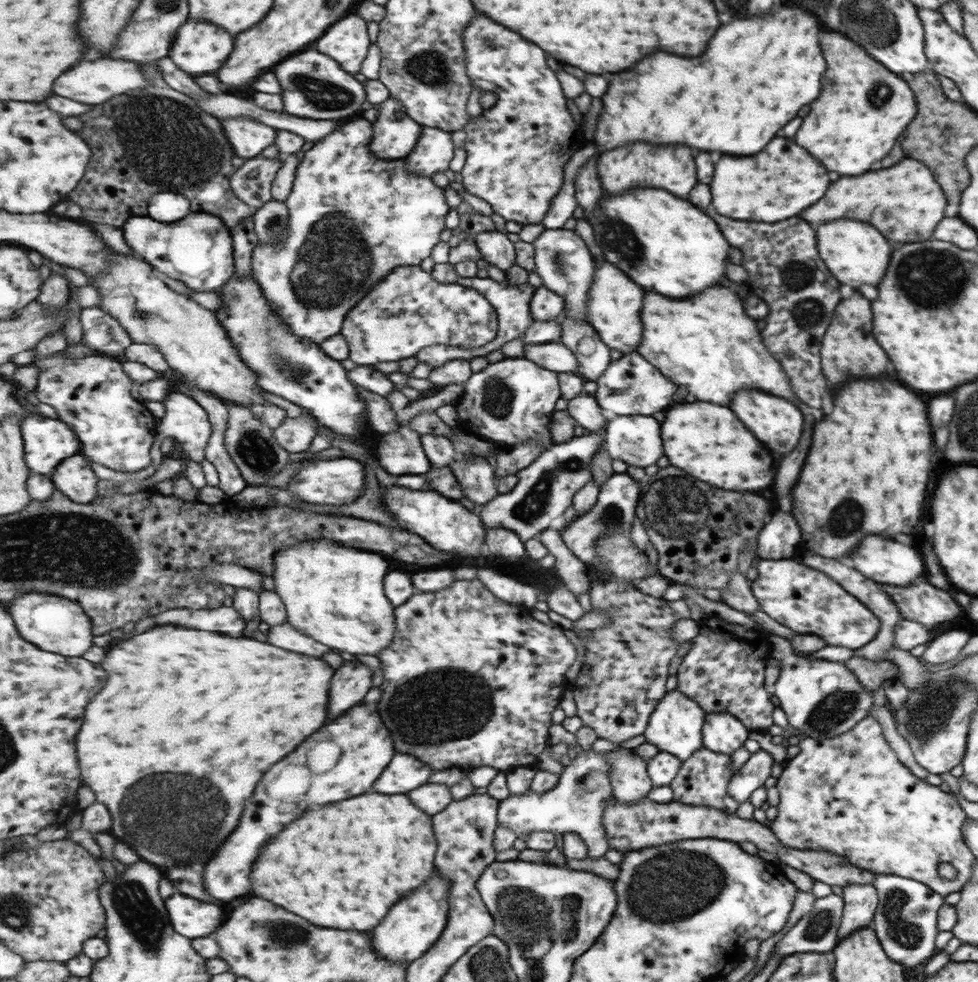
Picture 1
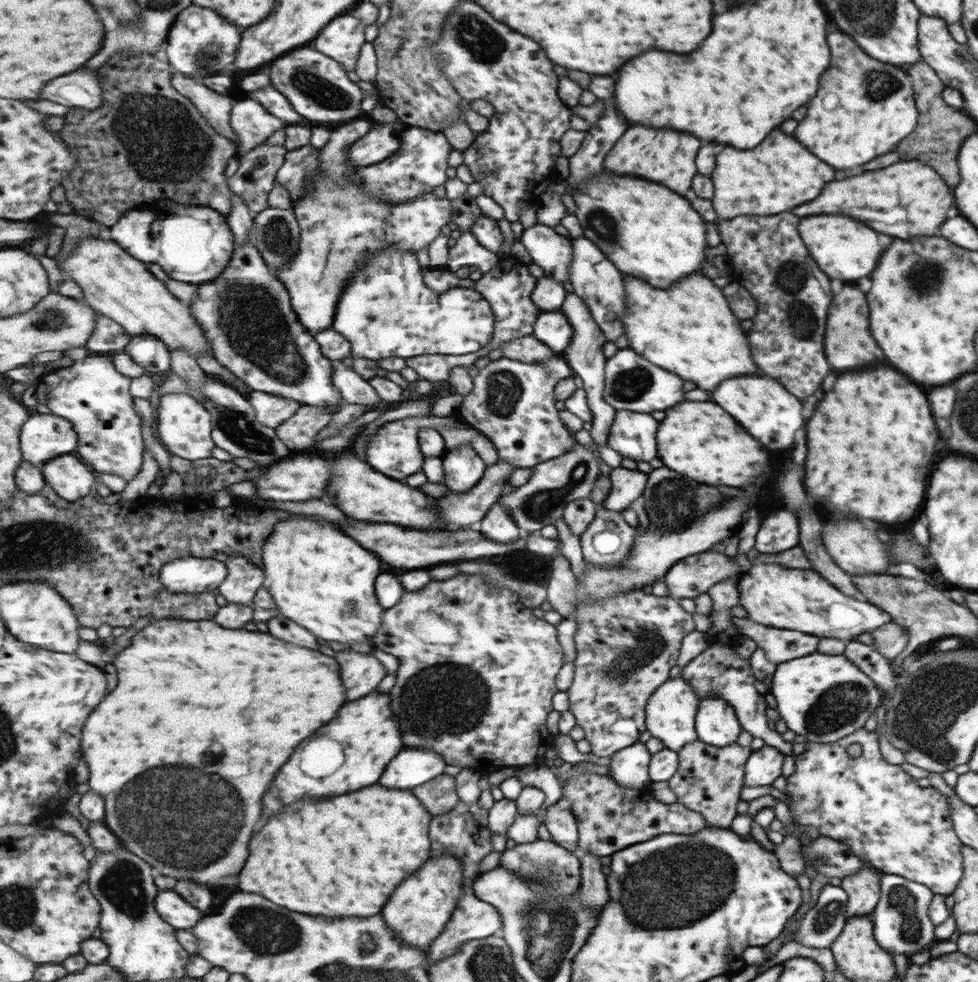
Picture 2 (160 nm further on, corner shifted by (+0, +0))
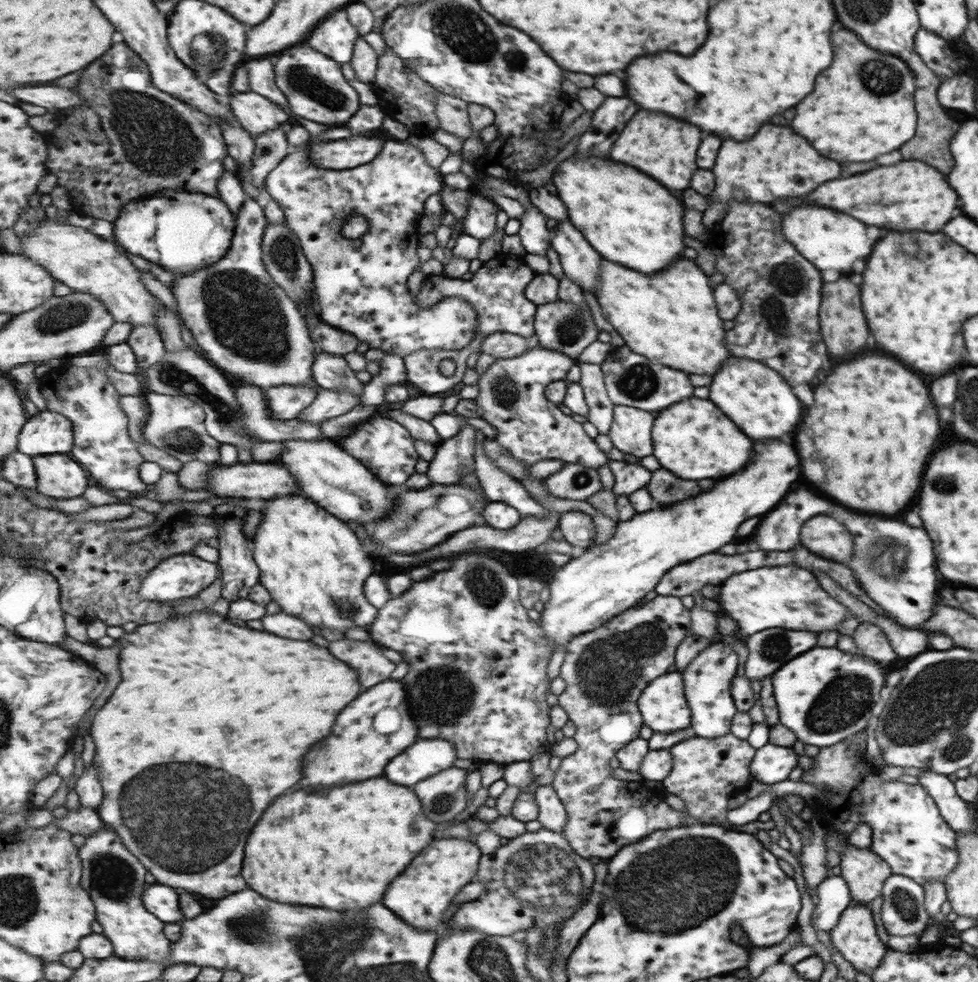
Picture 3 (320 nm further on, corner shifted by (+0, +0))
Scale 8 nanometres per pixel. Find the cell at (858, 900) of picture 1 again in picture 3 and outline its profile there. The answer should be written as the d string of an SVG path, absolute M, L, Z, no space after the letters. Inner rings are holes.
M847 844L840 856L841 878L846 882L853 905L867 904L881 894L891 868L869 848Z

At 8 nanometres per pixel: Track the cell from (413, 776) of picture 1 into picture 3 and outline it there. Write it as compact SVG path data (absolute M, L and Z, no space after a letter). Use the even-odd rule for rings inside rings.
M443 738L419 740L401 758L395 758L389 764L385 776L391 782L415 786L429 776L451 769L457 758L458 750L453 742L447 742Z

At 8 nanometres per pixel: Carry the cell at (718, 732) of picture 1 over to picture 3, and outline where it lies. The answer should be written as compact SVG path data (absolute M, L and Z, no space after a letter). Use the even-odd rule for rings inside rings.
M711 641L707 648L698 652L697 656L679 672L683 683L683 696L690 710L690 727L695 737L715 738L729 732L731 720L727 718L735 714L736 707L733 706L731 693L735 670L737 670L737 654L733 649Z

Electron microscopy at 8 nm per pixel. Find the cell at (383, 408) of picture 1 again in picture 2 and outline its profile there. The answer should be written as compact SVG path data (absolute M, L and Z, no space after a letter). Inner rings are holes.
M332 361L332 363L334 368L333 383L341 391L345 402L367 404L371 406L368 411L374 411L377 402L381 402L381 398L370 382L363 376L359 376L353 368L343 364L342 361Z

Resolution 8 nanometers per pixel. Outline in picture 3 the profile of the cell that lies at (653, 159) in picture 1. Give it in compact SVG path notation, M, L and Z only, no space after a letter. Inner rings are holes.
M637 110L629 122L625 124L625 130L617 136L609 158L615 162L625 162L627 166L637 166L637 170L645 170L645 174L653 174L657 182L668 186L673 190L685 190L689 186L691 174L697 170L695 166L695 150L701 142L699 128L669 118L661 112L647 112Z

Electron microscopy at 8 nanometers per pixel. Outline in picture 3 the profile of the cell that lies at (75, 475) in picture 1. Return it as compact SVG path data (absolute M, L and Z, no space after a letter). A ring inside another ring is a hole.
M65 454L35 456L33 460L37 462L37 476L39 476L37 491L47 497L55 499L77 498L77 496L82 496L89 486L93 484L93 479L85 467L72 458L70 454L69 456L65 456Z

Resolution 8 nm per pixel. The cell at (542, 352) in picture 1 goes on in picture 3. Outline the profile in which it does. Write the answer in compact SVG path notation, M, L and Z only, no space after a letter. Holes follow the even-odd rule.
M495 332L485 337L481 352L497 359L515 358L531 352L538 345L536 338L525 338L509 332Z

